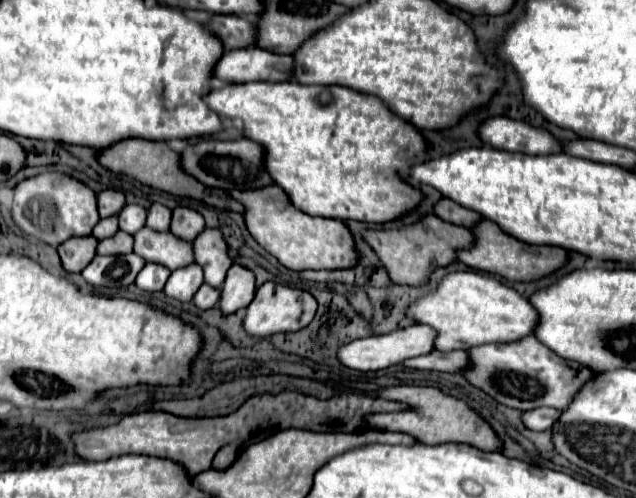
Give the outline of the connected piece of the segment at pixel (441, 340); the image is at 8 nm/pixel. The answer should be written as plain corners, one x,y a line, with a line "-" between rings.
473,270
447,274
439,288
415,302
407,314
415,322
429,324
437,330
437,350
469,350
469,346
483,346
485,342
517,342
517,338
531,336
533,322
537,322
537,310
529,306
525,296

